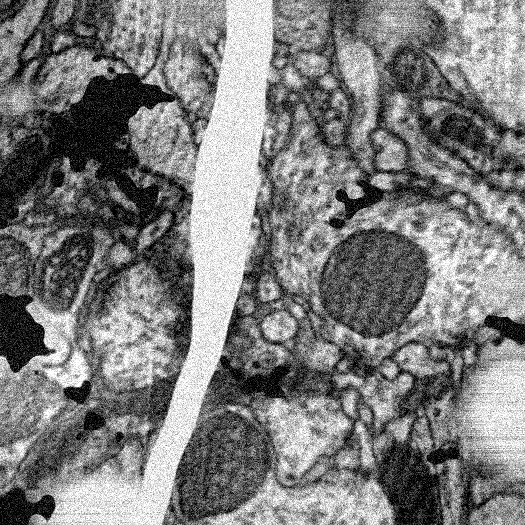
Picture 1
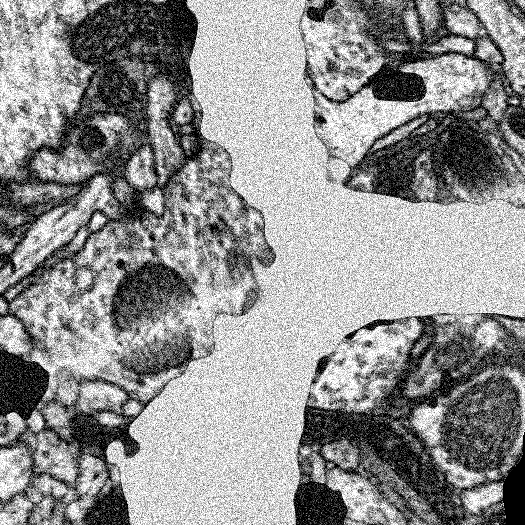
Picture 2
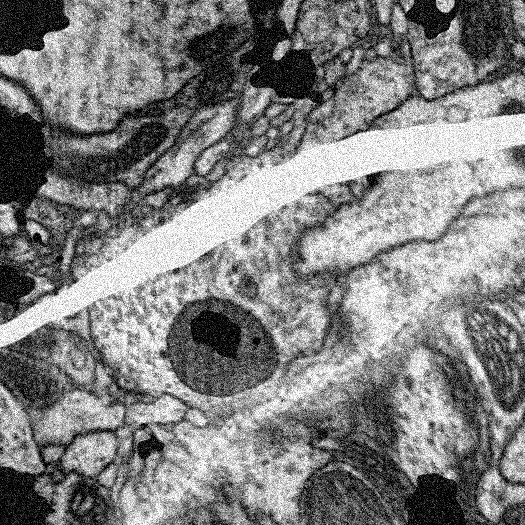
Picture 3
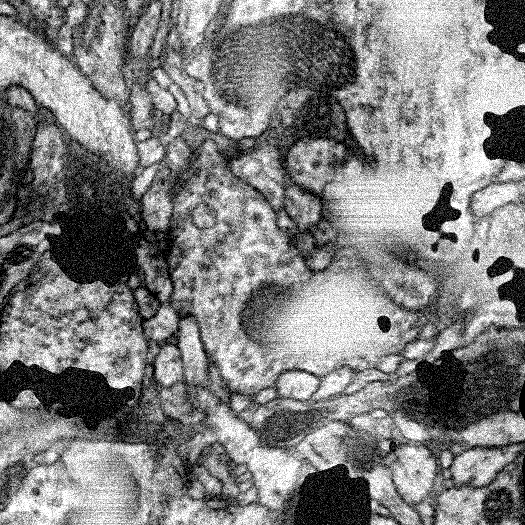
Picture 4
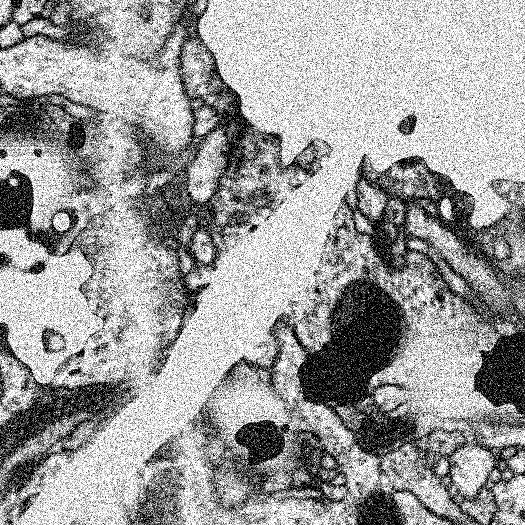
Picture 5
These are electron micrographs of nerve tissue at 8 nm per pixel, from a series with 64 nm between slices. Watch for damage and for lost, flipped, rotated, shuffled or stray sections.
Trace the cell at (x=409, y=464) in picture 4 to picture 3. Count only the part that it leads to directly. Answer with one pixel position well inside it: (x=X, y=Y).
(x=91, y=454)

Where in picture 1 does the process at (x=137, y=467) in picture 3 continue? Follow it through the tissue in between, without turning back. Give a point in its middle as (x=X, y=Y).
(x=452, y=497)

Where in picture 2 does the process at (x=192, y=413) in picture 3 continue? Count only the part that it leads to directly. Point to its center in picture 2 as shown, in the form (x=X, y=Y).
(x=133, y=408)

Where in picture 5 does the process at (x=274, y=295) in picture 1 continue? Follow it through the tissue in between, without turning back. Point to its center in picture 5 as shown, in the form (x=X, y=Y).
(x=204, y=250)

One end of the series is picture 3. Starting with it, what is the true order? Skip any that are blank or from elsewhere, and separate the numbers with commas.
3, 1, 2, 5, 4

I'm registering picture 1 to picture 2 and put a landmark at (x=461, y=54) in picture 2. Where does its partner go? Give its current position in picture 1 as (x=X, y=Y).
(x=60, y=48)

